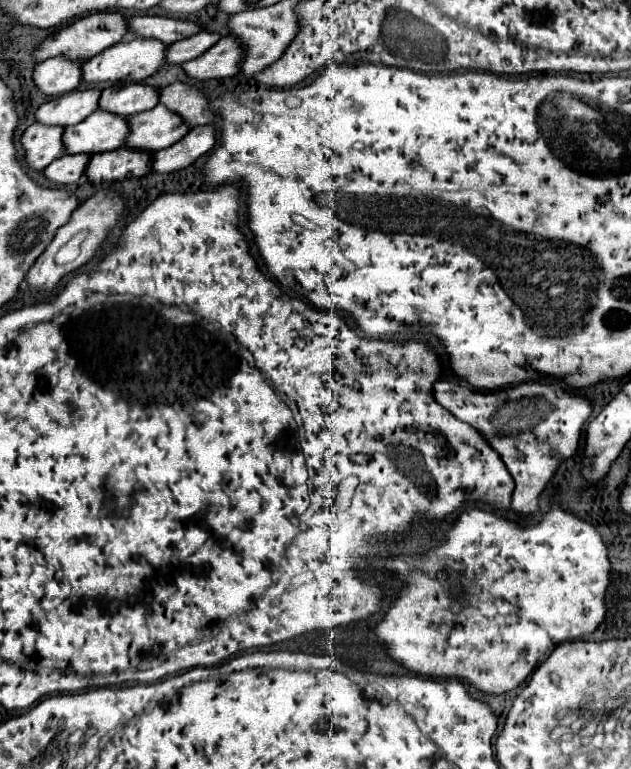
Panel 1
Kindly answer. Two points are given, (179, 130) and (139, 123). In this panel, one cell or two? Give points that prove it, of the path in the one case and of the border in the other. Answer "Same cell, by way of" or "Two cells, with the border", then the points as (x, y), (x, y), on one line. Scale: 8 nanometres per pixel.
Same cell, by way of (156, 142), (135, 126)

